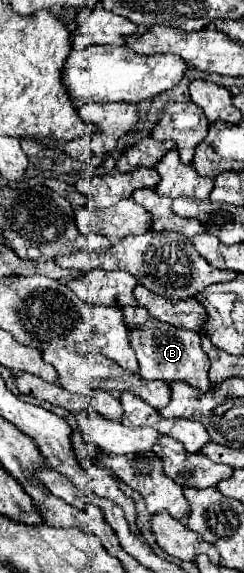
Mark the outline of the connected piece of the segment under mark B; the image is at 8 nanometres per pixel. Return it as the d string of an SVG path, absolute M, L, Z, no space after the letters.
M124 306L122 308L124 320L130 326L130 346L136 352L140 370L138 374L146 380L156 380L162 378L166 382L172 380L182 380L188 382L190 386L206 392L210 390L210 380L208 380L208 356L200 346L200 334L192 330L180 330L168 322L160 322L158 318L150 316L150 312L144 306Z

